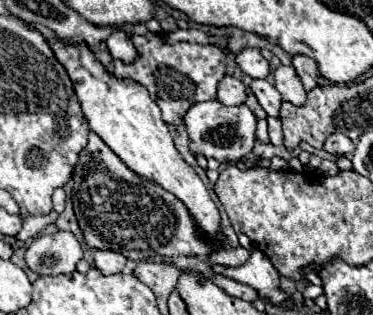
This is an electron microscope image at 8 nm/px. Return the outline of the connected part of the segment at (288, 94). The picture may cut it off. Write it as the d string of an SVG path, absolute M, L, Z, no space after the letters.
M279 66L275 72L275 88L279 90L279 94L283 96L283 100L295 104L295 106L301 106L305 104L305 90L301 86L301 80L295 72L293 66Z

